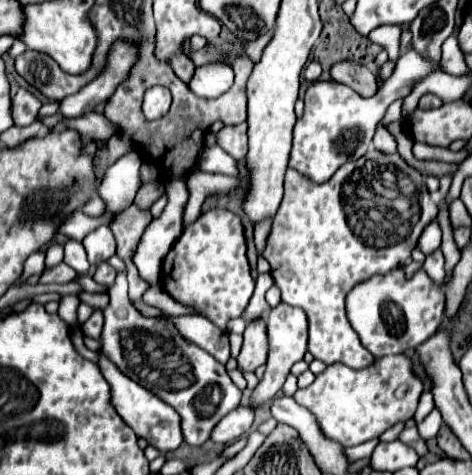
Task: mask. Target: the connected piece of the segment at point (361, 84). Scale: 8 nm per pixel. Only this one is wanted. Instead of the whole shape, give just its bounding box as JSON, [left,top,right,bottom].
[331,60,377,98]

